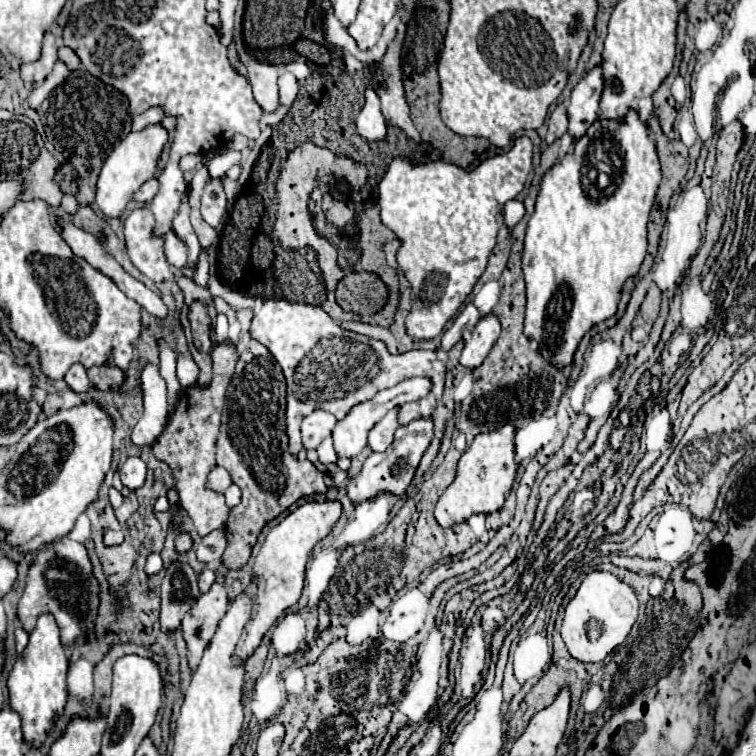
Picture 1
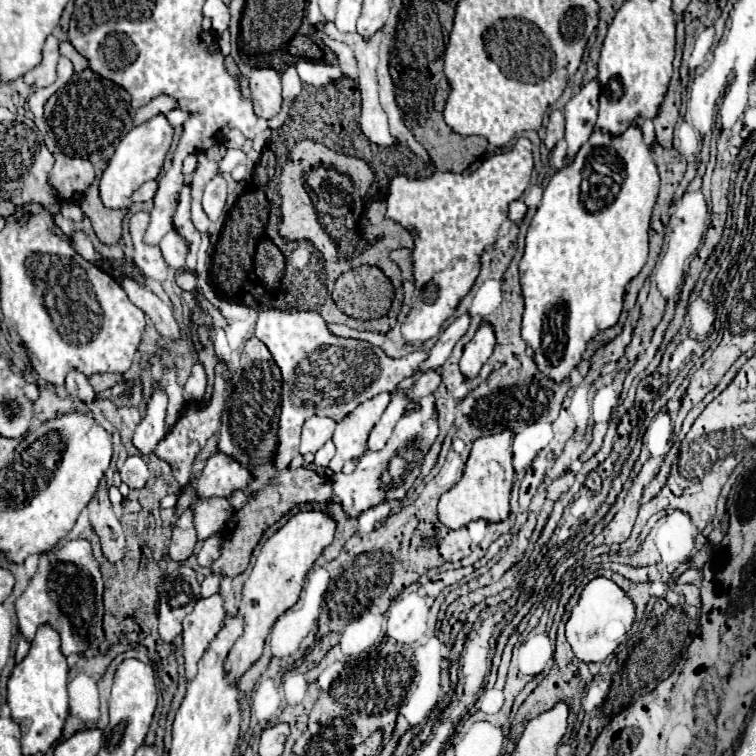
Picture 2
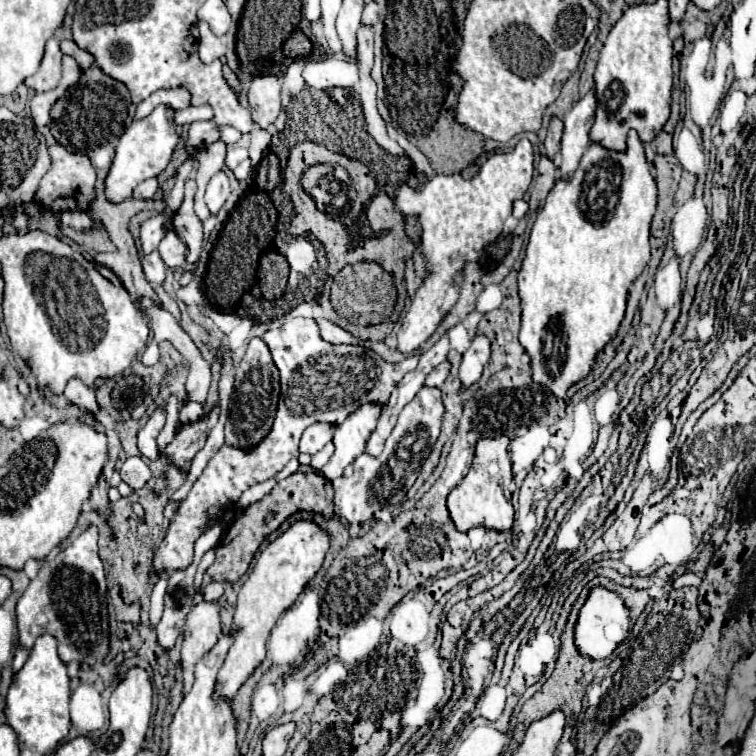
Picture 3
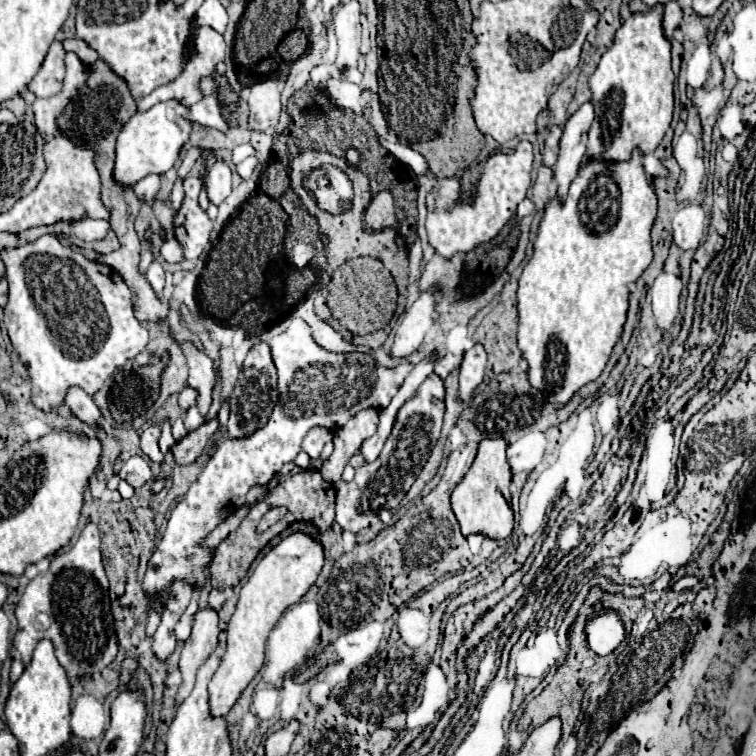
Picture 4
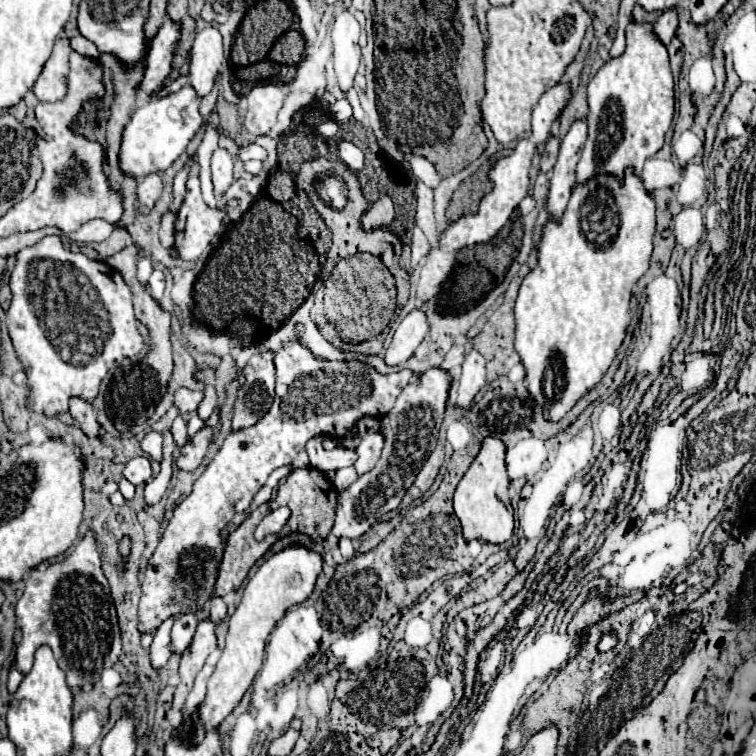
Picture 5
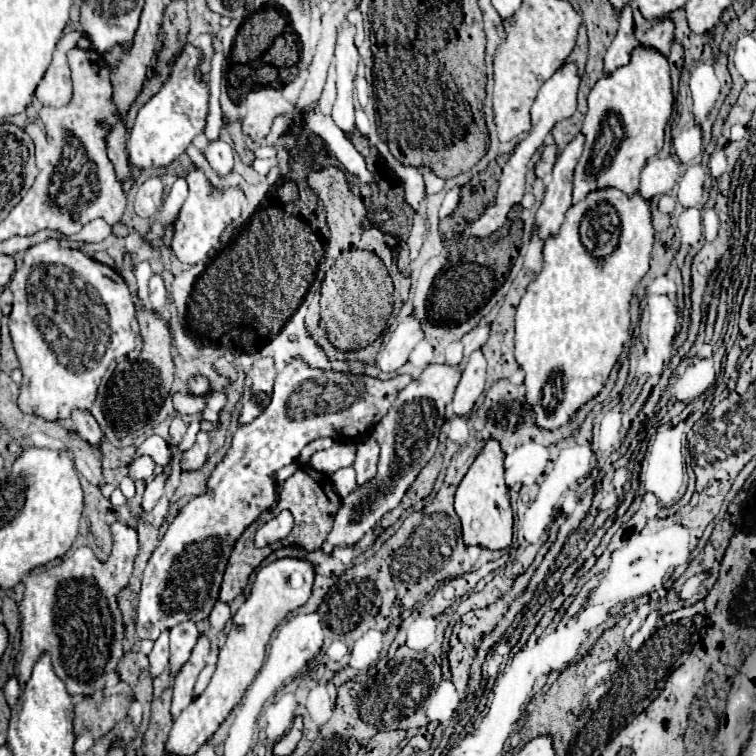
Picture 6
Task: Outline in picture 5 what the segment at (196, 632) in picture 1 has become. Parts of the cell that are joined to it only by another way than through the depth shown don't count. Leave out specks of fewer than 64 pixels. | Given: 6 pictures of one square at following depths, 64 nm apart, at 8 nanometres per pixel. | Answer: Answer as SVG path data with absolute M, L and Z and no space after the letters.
M204 618L196 626L192 644L184 650L180 658L180 684L174 692L174 708L182 710L186 696L192 690L196 674L202 670L206 658L216 650L216 624L210 618Z

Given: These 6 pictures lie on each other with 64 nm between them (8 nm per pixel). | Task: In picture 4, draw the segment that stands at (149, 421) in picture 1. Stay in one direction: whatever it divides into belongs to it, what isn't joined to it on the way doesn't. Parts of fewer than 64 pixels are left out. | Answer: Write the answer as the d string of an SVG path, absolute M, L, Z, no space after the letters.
M152 424L140 434L140 448L154 462L162 462L162 452L158 450L158 436L160 436L160 424Z

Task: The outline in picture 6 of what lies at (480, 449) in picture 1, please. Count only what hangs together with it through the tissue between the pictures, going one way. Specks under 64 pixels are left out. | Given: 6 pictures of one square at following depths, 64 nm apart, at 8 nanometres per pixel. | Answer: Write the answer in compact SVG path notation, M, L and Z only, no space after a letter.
M488 440L484 450L476 456L470 470L466 472L464 480L456 490L454 500L456 514L462 522L462 536L464 544L478 544L490 550L508 548L512 542L512 508L510 508L510 494L504 482L504 452L498 440Z

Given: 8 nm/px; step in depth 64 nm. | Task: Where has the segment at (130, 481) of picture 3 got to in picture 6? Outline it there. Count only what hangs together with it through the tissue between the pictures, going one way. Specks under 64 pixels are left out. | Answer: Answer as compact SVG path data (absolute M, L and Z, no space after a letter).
M150 456L136 458L128 468L128 476L132 480L148 480L152 478L152 472L154 472L154 460Z

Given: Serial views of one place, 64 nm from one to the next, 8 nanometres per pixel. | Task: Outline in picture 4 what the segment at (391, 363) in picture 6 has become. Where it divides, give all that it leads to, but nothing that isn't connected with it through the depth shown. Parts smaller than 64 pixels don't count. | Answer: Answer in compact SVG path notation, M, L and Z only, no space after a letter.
M430 288L420 292L418 300L406 310L402 324L396 330L396 340L392 346L392 356L406 358L420 348L426 334L434 326L436 300L440 296L440 288Z

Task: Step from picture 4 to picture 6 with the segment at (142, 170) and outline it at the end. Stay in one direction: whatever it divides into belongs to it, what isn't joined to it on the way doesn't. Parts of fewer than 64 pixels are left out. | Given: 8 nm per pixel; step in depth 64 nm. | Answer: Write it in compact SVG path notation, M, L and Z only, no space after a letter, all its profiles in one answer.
M186 44L182 54L176 58L174 70L164 88L138 110L126 144L128 162L132 168L148 170L172 164L204 130L208 112L208 86L198 80L198 58L200 52L192 44Z

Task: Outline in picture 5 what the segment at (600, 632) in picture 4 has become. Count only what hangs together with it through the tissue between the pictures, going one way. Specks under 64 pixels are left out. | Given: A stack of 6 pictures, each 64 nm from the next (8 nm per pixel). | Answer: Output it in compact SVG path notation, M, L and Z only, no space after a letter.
M608 630L608 632L604 632L604 634L600 636L596 648L598 648L598 652L608 652L608 650L612 650L616 644L618 644L618 634L616 634L614 630Z

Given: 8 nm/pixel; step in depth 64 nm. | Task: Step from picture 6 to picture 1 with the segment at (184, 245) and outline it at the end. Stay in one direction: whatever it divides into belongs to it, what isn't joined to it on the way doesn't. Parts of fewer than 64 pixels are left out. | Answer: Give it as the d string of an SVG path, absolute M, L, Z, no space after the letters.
M184 202L182 208L180 208L180 212L178 212L178 216L174 218L172 230L174 230L174 234L176 234L176 236L186 244L186 248L188 248L188 266L194 266L194 260L198 258L200 248L198 248L198 238L196 238L192 226L190 226L188 210L190 210L190 208L188 208L188 204Z

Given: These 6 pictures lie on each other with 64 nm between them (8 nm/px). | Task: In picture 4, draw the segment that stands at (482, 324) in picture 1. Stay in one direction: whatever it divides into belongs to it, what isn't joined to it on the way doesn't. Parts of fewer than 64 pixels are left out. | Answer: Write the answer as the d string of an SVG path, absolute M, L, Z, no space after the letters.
M474 344L462 360L460 366L460 398L470 400L472 392L484 378L484 366L486 366L486 350L482 344Z

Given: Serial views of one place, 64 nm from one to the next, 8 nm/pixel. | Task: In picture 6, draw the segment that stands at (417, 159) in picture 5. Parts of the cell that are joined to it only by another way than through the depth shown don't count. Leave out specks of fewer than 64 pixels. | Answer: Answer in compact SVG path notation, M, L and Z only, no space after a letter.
M423 166L418 167L417 169L424 178L427 194L435 194L442 190L444 180L433 174L430 168Z

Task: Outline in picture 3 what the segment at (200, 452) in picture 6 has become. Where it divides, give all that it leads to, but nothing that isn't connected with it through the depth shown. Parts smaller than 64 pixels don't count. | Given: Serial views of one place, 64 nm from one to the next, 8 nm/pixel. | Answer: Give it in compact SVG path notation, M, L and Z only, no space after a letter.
M216 404L210 414L202 416L196 422L188 422L182 424L174 436L174 440L170 444L166 444L164 450L160 450L160 454L168 456L170 462L178 468L178 470L186 470L194 458L194 454L206 444L206 438L210 434L210 430L216 426L218 422L218 414L220 414L220 406Z

